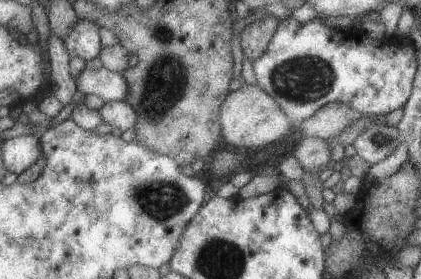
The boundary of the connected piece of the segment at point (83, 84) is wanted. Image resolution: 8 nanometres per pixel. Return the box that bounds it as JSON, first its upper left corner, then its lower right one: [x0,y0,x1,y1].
[72,66,127,102]

